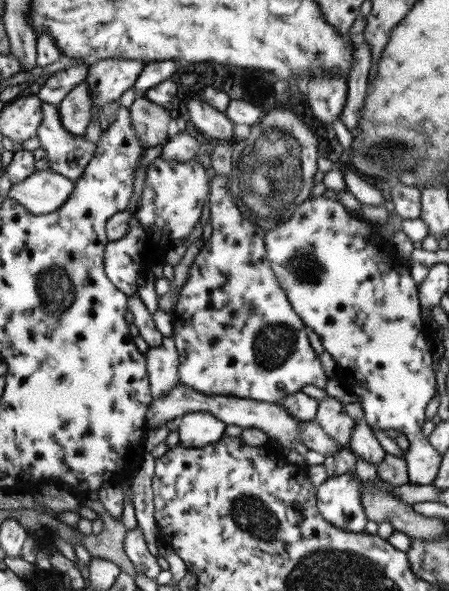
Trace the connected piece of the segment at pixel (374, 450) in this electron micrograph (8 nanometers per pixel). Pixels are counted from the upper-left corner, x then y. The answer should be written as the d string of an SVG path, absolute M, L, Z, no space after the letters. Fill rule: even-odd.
M363 416L362 420L356 422L350 445L354 453L358 454L360 458L366 459L366 462L377 467L382 462L382 459L386 458L388 452L376 438L376 434L373 431L374 428L371 427L365 416Z

